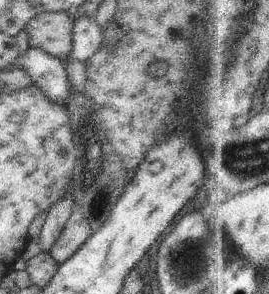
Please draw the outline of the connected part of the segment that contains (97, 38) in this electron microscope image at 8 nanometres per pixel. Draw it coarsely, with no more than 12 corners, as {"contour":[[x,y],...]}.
{"contour":[[95,17],[74,21],[70,60],[88,61],[103,45]]}

